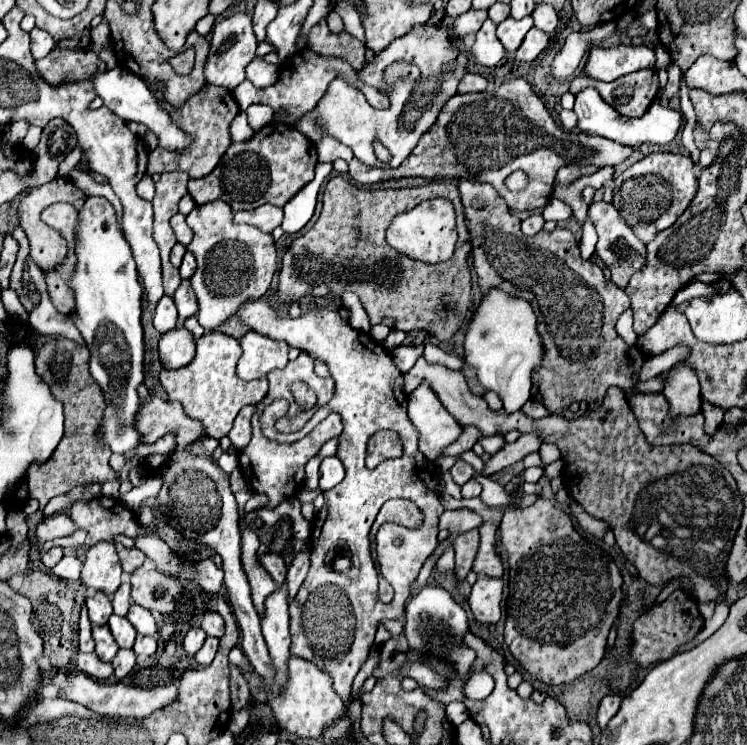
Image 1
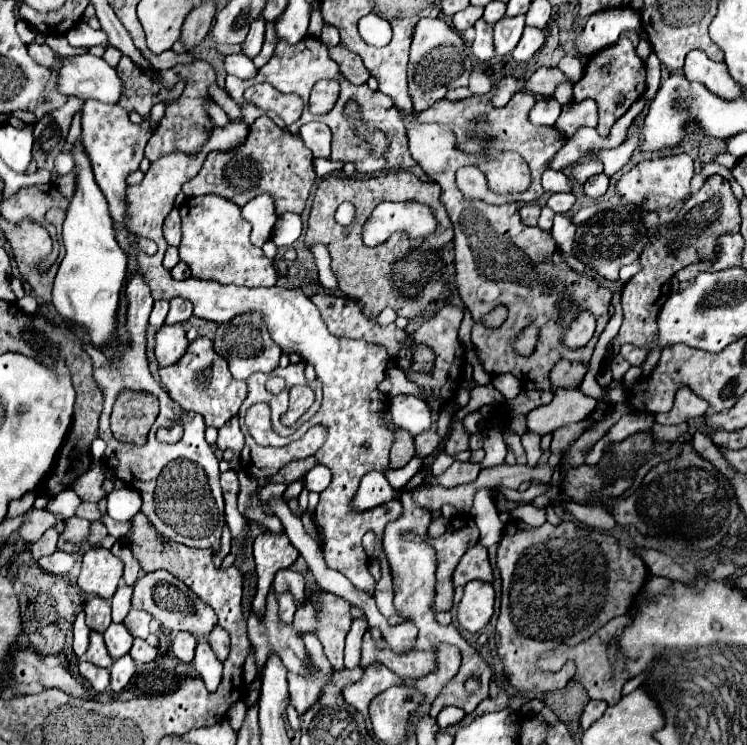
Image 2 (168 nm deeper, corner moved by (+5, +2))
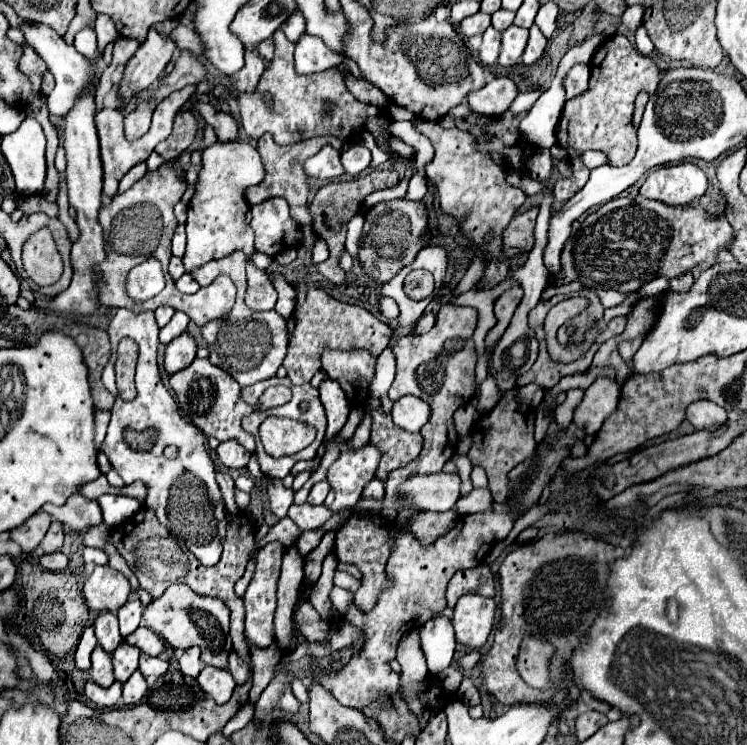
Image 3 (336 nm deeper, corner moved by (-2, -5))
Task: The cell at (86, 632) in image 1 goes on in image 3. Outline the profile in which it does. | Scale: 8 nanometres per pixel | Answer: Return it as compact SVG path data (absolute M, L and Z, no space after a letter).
M85 627L83 635L81 635L81 641L77 645L77 651L75 651L75 663L79 669L89 669L91 667L91 653L97 645L97 639L95 639L95 633L93 633L93 627Z

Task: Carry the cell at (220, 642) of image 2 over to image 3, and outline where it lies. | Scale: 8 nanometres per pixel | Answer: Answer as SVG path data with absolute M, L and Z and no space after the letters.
M231 651L229 653L229 665L227 665L227 671L233 675L233 679L235 679L235 683L243 683L243 681L247 681L247 677L249 677L249 669L247 669L247 665L245 665L245 661L237 655L237 651Z

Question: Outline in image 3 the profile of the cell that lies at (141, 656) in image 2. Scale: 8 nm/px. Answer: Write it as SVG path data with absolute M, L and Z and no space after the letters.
M141 653L141 659L139 659L139 671L145 675L145 677L161 677L165 671L167 671L169 663L161 657L151 657L151 655L145 655Z

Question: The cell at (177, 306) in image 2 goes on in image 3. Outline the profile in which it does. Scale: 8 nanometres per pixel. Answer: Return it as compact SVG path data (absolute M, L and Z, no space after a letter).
M177 311L177 313L173 315L173 319L171 319L163 329L161 329L159 341L167 345L171 339L175 339L177 335L181 335L181 333L187 329L187 325L189 325L189 315Z

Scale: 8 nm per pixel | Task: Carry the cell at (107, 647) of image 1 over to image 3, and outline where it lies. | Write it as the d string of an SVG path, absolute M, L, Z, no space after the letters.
M101 645L95 647L93 655L91 655L91 679L101 685L101 687L109 687L115 681L113 675L113 665L111 665L111 653L103 651Z

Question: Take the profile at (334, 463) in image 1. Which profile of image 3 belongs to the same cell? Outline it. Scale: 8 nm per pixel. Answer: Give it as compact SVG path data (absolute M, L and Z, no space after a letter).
M319 481L319 483L315 483L313 489L311 489L311 493L309 493L307 503L311 503L311 505L321 505L321 503L325 501L329 489L331 489L331 487L329 487L327 481Z

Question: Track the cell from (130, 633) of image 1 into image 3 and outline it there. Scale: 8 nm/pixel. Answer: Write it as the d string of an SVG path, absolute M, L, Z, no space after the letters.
M121 641L119 647L113 651L115 679L125 683L137 669L137 661L139 661L139 649L135 645L129 645L127 641Z

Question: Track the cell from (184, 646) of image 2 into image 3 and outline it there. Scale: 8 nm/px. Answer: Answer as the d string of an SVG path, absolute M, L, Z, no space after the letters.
M189 647L183 651L183 655L179 657L179 665L181 665L181 673L189 675L189 677L197 677L203 669L203 661L199 659L199 649L197 647Z

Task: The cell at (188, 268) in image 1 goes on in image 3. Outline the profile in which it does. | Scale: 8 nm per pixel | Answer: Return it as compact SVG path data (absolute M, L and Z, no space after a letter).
M185 273L185 275L183 275L181 279L177 279L175 283L177 283L177 289L183 291L183 293L197 293L199 287L201 287L189 273Z

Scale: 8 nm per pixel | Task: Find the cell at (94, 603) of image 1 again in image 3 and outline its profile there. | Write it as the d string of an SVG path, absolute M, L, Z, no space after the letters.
M105 611L101 613L97 619L95 619L95 635L97 635L97 641L99 645L107 651L107 653L113 653L113 649L119 645L119 641L123 641L123 637L119 635L119 625L117 625L117 617L115 613L111 611Z

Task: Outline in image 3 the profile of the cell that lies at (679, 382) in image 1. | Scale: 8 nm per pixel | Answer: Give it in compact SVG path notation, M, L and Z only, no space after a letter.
M695 401L687 407L685 419L695 429L715 429L727 421L727 411L711 401Z

